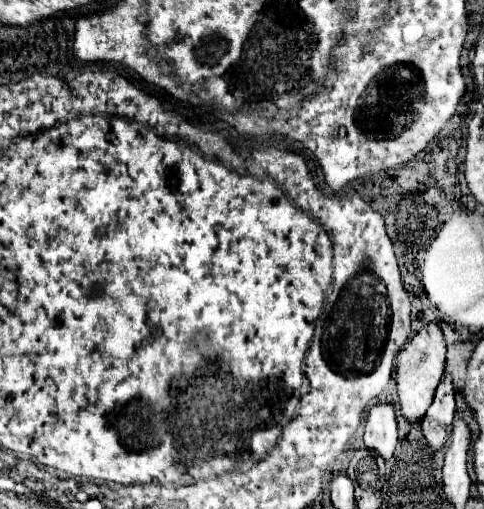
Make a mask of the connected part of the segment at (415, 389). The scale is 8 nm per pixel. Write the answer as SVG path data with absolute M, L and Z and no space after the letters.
M428 323L426 327L422 327L410 341L406 341L402 351L396 355L394 369L396 369L400 407L402 407L402 415L408 421L418 421L420 417L426 415L434 399L438 381L444 375L444 363L446 363L446 341L442 329L436 323Z

